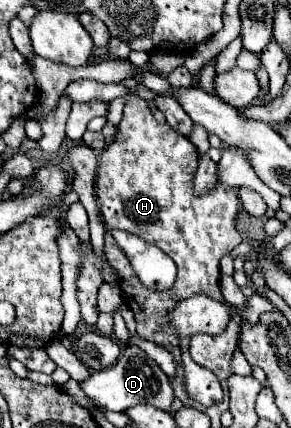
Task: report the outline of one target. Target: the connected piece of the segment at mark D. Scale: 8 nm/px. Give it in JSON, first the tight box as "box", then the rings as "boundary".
{"box":[81,345,175,411],"boundary":[[[135,345],[123,347],[119,361],[109,369],[93,373],[85,383],[81,383],[81,389],[93,403],[103,405],[109,411],[125,411],[135,405],[153,405],[157,409],[171,411],[173,399],[175,399],[169,377],[159,369],[159,365],[143,349]]]}

